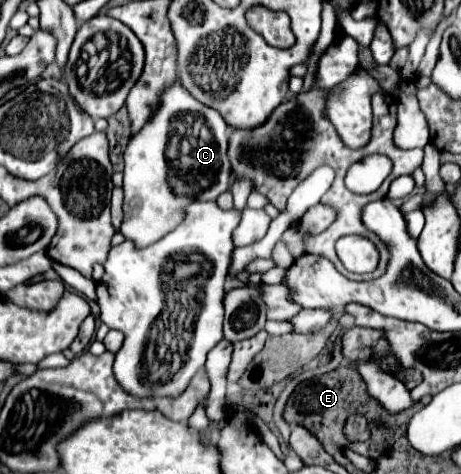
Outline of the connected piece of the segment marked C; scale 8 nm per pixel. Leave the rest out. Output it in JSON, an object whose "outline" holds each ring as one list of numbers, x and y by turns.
{"outline":[[176,82,162,94,160,110,156,118,140,130,140,134,132,136,128,148,124,152,124,222,120,232,126,240,136,242,136,246,148,246,160,238,164,238,170,230,174,230,182,220,186,206,194,200,216,200,222,192,232,186,232,166,228,160,228,142,230,128,224,118,216,114,216,110,208,110,200,106,182,86]]}

